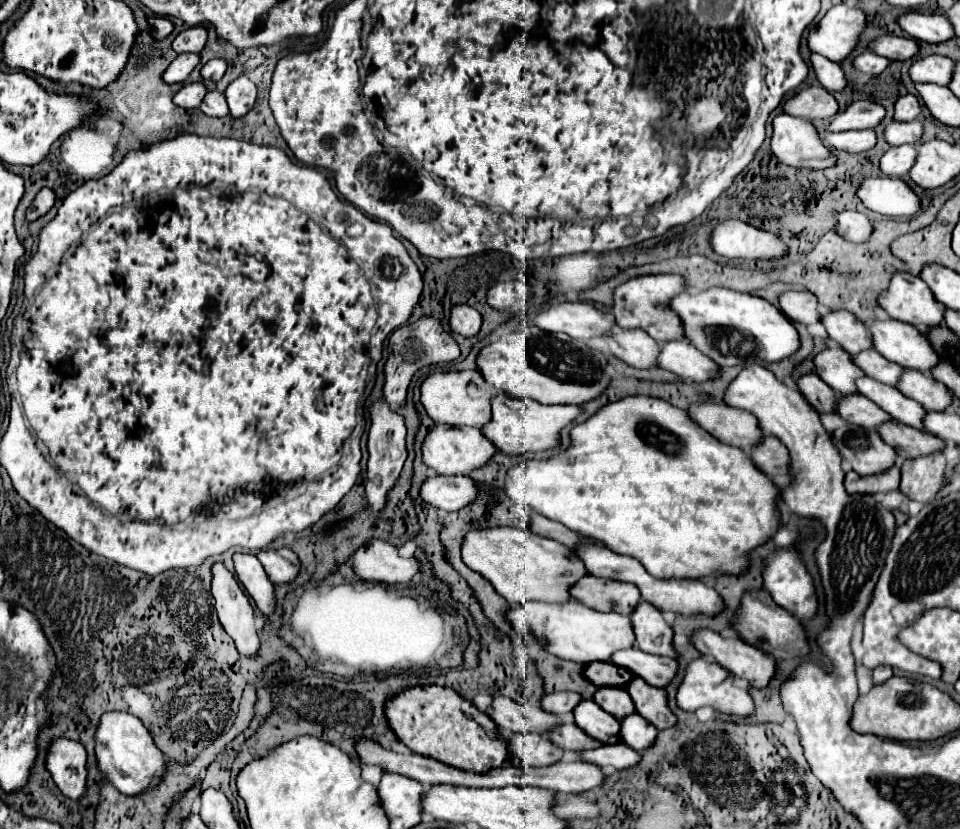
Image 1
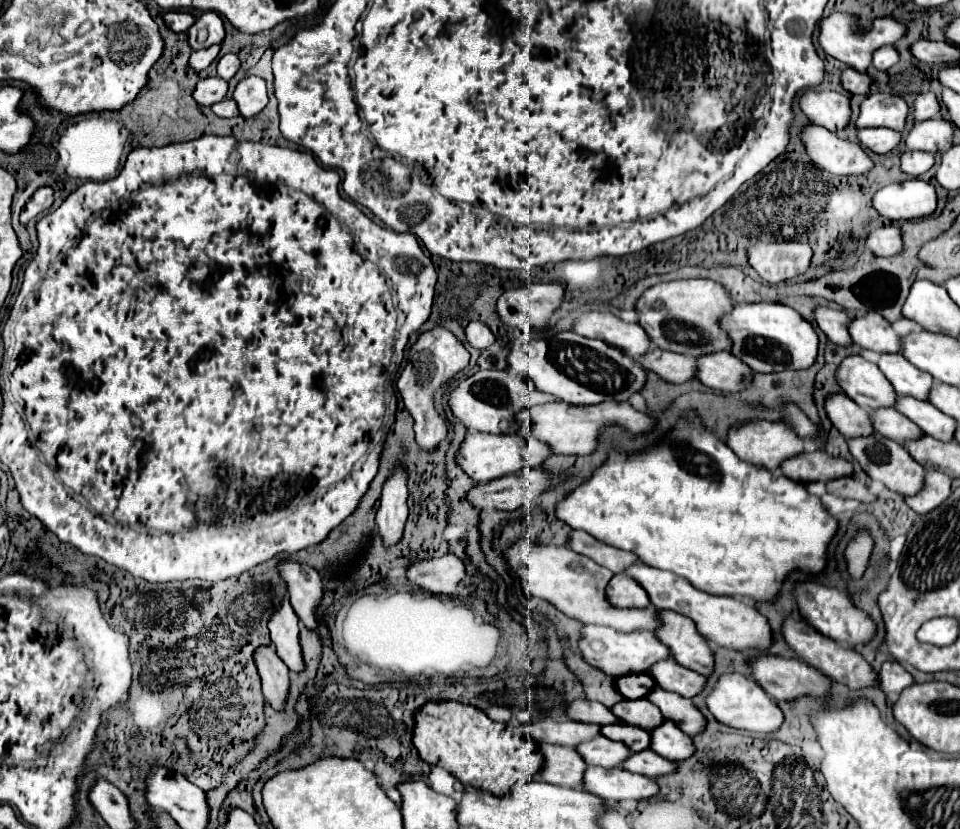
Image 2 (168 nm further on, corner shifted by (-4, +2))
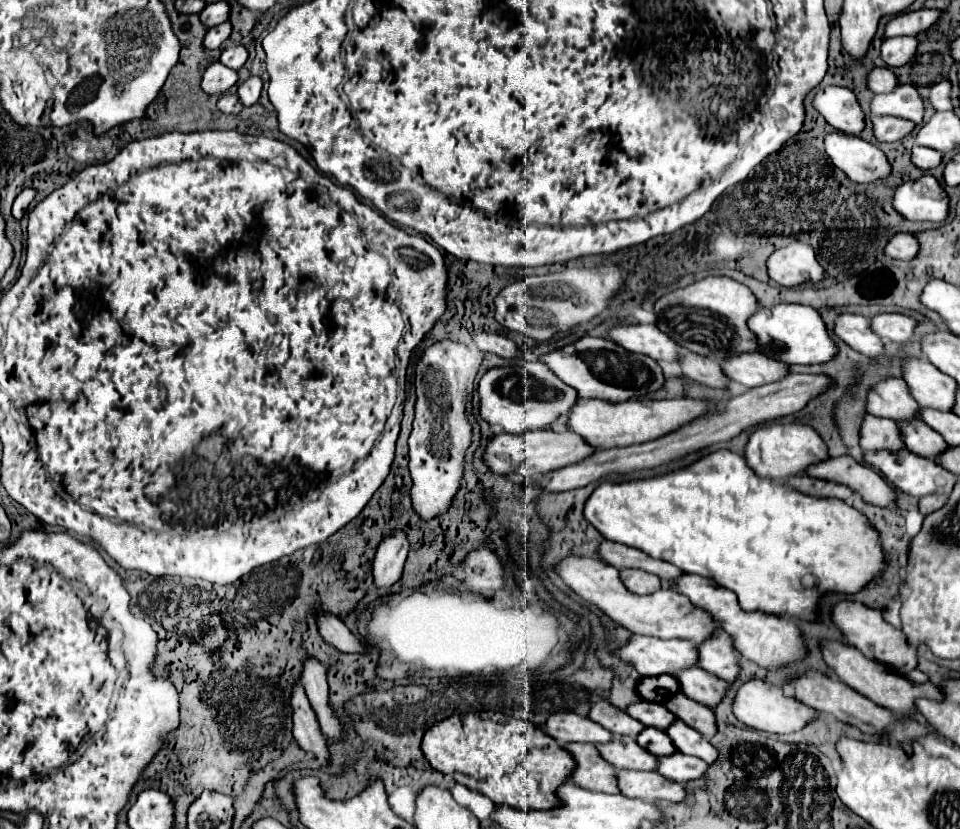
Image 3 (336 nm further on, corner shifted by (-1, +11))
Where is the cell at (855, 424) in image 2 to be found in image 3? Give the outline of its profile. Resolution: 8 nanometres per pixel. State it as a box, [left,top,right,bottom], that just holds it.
[861,414,905,452]

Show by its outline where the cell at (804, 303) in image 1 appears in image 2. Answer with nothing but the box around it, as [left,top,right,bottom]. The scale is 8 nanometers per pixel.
[814,305,852,345]

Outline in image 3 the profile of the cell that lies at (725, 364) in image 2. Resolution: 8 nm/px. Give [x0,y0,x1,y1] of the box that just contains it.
[723,352,791,388]

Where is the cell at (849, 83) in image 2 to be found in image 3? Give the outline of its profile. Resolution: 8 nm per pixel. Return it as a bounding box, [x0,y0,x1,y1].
[867,68,899,94]

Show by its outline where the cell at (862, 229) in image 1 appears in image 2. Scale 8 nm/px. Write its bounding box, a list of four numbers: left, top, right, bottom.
[866,225,902,257]

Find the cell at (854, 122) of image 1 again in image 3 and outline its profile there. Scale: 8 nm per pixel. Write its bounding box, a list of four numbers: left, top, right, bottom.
[871,84,925,124]

